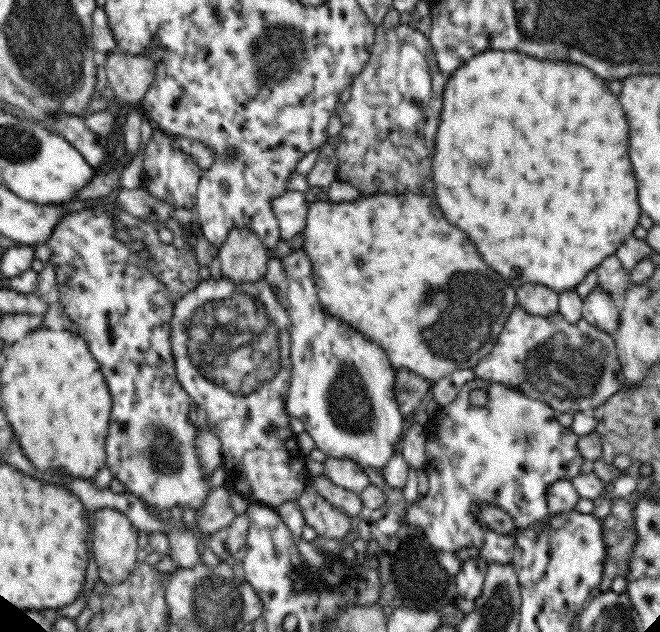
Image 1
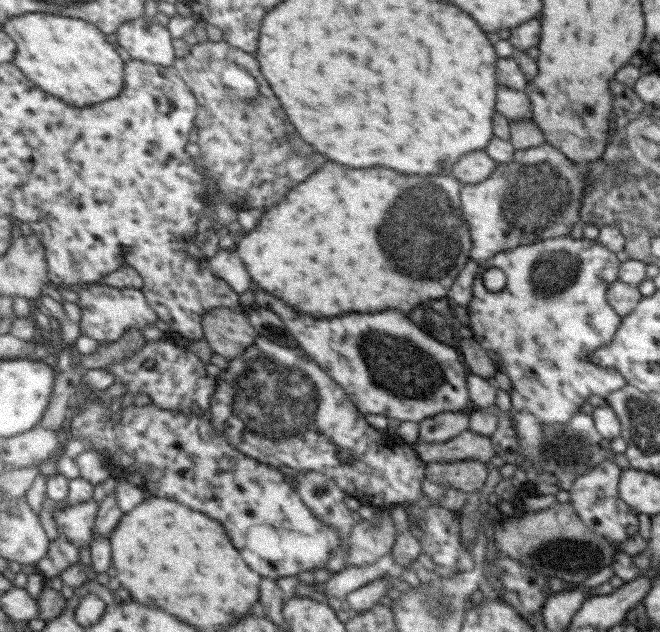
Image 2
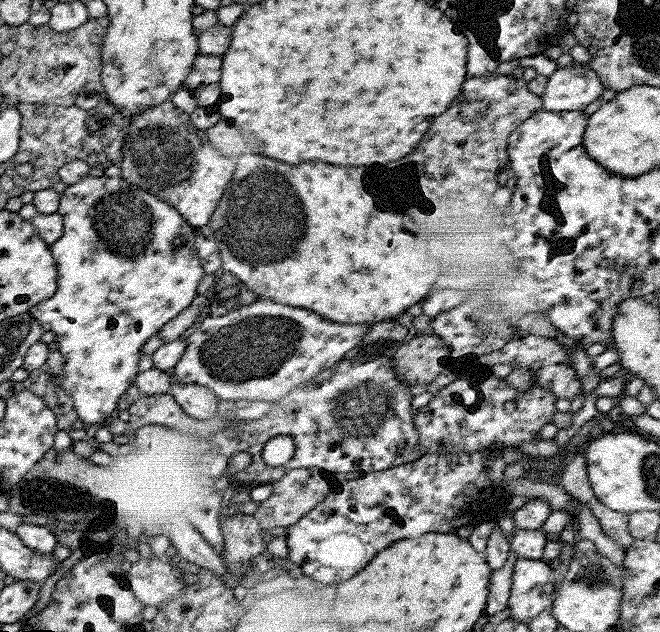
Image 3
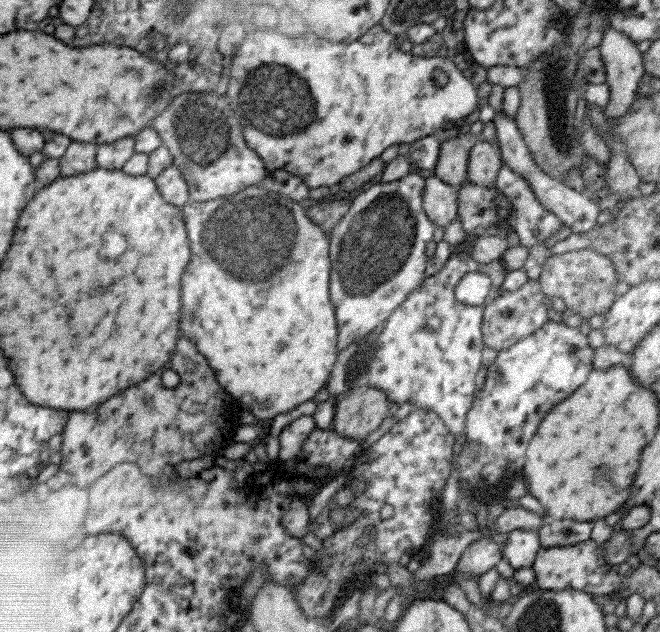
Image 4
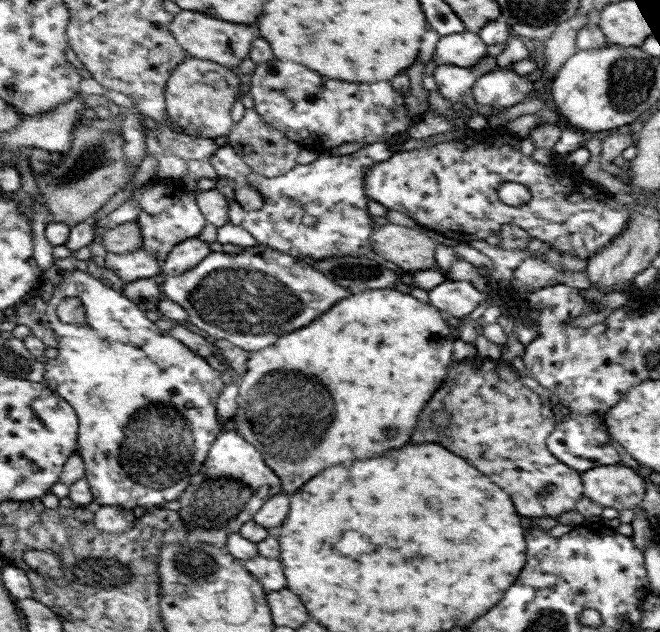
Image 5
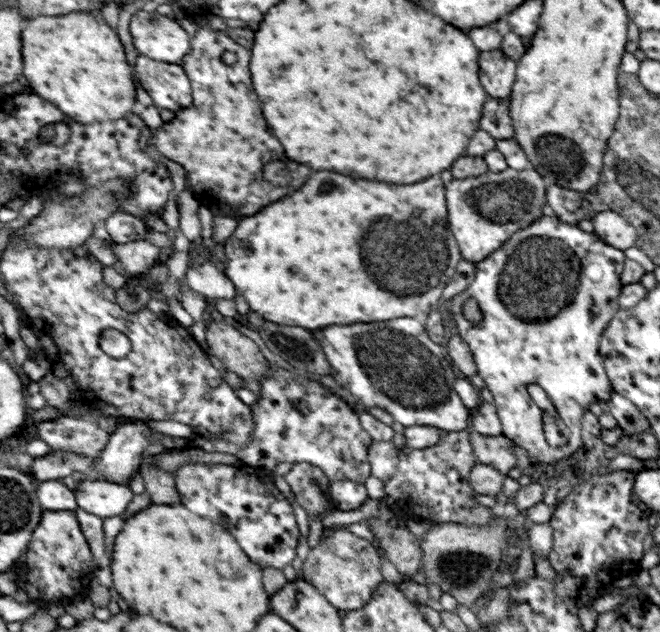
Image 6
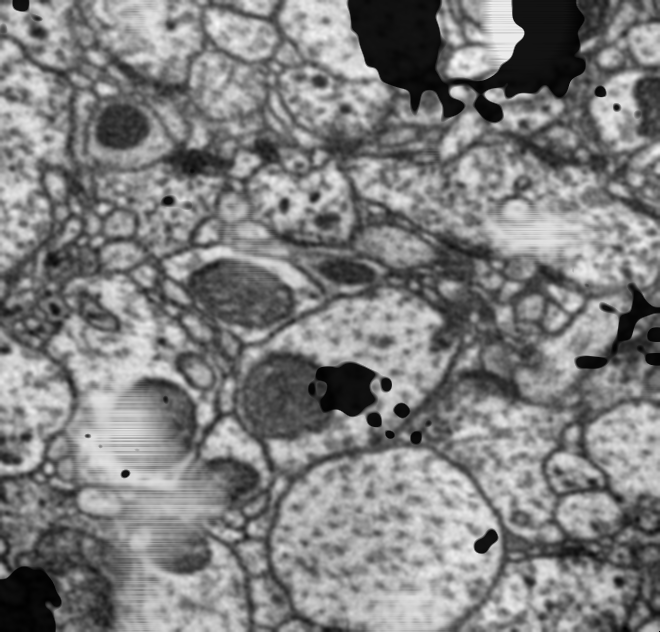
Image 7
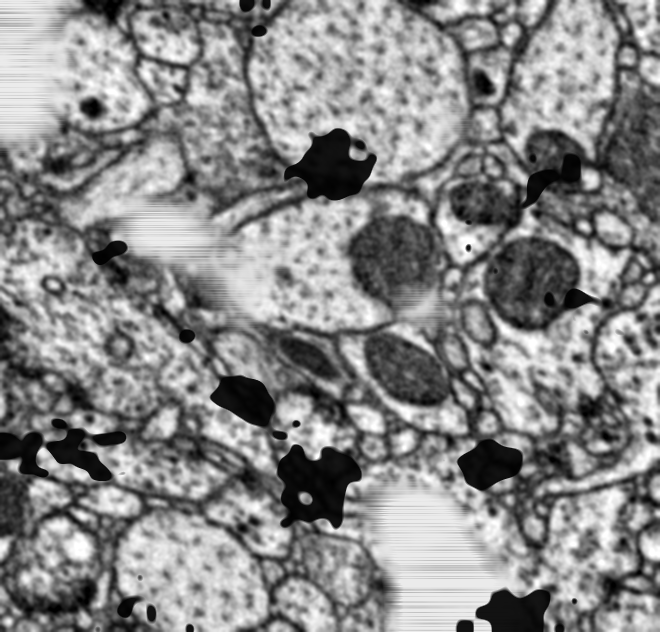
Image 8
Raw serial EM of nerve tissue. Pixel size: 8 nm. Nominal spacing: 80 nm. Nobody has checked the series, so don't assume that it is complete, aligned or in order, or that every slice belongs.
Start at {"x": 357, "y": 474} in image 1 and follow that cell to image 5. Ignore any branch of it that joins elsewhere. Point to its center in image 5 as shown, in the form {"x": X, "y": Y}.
{"x": 184, "y": 255}

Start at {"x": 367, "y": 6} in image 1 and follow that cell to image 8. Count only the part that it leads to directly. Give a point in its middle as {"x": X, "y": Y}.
{"x": 170, "y": 35}

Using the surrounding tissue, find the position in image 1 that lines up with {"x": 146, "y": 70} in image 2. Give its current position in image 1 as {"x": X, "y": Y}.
{"x": 355, "y": 10}

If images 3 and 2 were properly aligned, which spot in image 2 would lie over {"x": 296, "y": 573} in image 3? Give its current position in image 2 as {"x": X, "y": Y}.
{"x": 301, "y": 573}

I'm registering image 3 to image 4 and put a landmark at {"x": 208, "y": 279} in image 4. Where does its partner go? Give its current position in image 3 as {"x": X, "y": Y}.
{"x": 313, "y": 190}

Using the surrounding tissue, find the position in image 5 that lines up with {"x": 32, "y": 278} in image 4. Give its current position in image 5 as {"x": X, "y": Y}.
{"x": 412, "y": 605}

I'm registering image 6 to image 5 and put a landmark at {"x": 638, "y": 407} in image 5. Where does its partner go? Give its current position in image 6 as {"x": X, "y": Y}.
{"x": 96, "y": 96}

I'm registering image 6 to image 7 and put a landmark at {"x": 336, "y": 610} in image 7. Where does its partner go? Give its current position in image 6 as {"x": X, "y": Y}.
{"x": 433, "y": 41}

